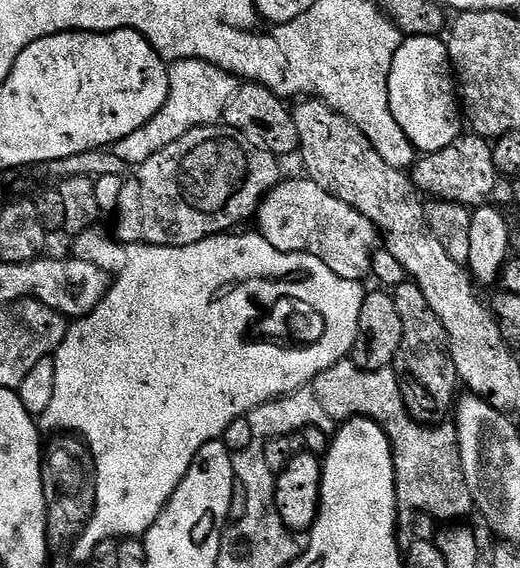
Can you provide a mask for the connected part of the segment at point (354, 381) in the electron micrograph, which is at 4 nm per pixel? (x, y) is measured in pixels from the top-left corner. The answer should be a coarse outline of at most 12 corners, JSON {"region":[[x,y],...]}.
{"region":[[394,369],[316,376],[325,410],[372,418],[395,495],[440,523],[472,513],[454,425],[416,422]]}

